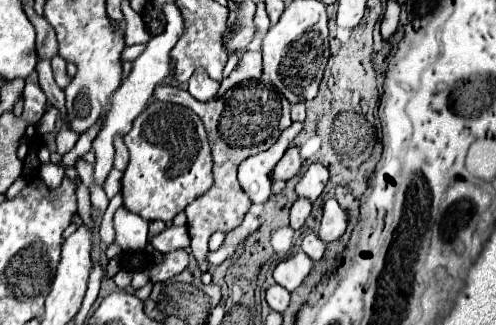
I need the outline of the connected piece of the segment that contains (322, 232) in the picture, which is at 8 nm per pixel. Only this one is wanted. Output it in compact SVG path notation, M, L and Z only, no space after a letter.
M335 198L327 200L323 206L323 218L319 224L319 238L323 242L333 242L339 240L347 230L347 214L345 210L339 206L339 202Z

